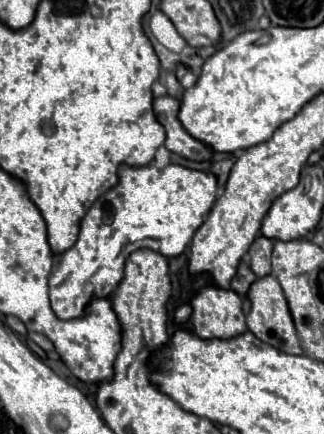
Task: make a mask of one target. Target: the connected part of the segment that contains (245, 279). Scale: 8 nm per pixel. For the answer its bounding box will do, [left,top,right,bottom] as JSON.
[230,261,256,295]

